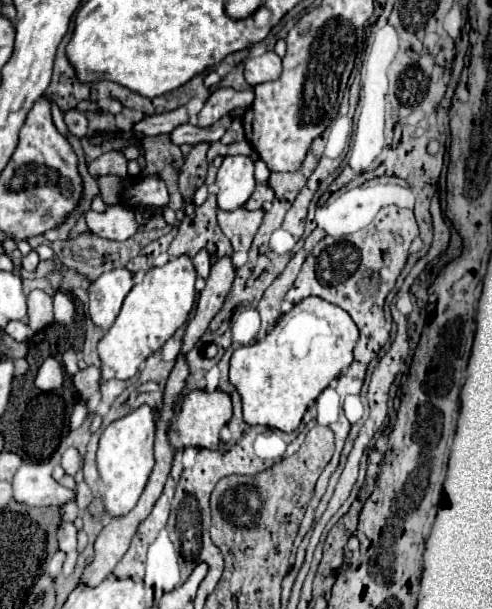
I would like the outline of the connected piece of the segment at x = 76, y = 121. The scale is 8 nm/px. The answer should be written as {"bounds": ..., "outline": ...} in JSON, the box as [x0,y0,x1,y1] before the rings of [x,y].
{"bounds":[65,110,87,136],"outline":[[[67,110],[65,124],[67,124],[69,132],[75,134],[75,136],[85,136],[87,134],[87,118],[79,110]]]}

